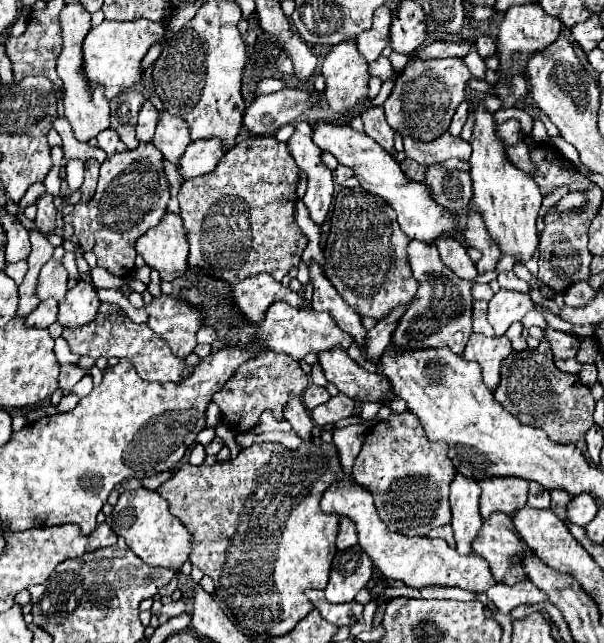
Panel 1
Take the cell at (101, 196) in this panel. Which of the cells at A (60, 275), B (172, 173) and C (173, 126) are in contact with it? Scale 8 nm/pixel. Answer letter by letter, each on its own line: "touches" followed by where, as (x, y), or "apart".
A: apart
B: touches (166, 178)
C: touches (157, 148)

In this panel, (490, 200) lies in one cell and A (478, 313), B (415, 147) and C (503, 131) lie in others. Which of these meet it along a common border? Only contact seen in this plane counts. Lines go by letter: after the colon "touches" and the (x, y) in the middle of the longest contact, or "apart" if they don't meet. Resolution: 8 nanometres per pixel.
A: apart
B: touches (470, 151)
C: touches (496, 135)

